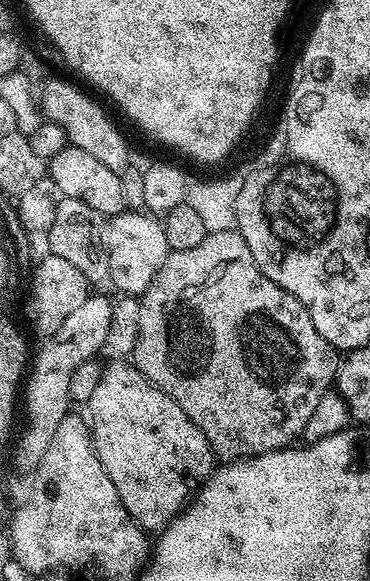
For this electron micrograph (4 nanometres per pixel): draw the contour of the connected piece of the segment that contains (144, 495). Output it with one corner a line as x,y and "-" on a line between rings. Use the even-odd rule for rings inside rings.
116,364
120,365
111,369
92,403
92,445
96,448
106,475
110,475
110,483
118,487
118,495
133,521
141,529
153,531
152,529
162,528
164,524
167,526
175,522
181,516
182,510
189,504
188,496
192,489
199,490
202,483
213,476
218,458
212,452
204,432
189,419
182,407
178,407
178,403
174,403
174,399
167,397
161,389
154,388
137,371
135,365

